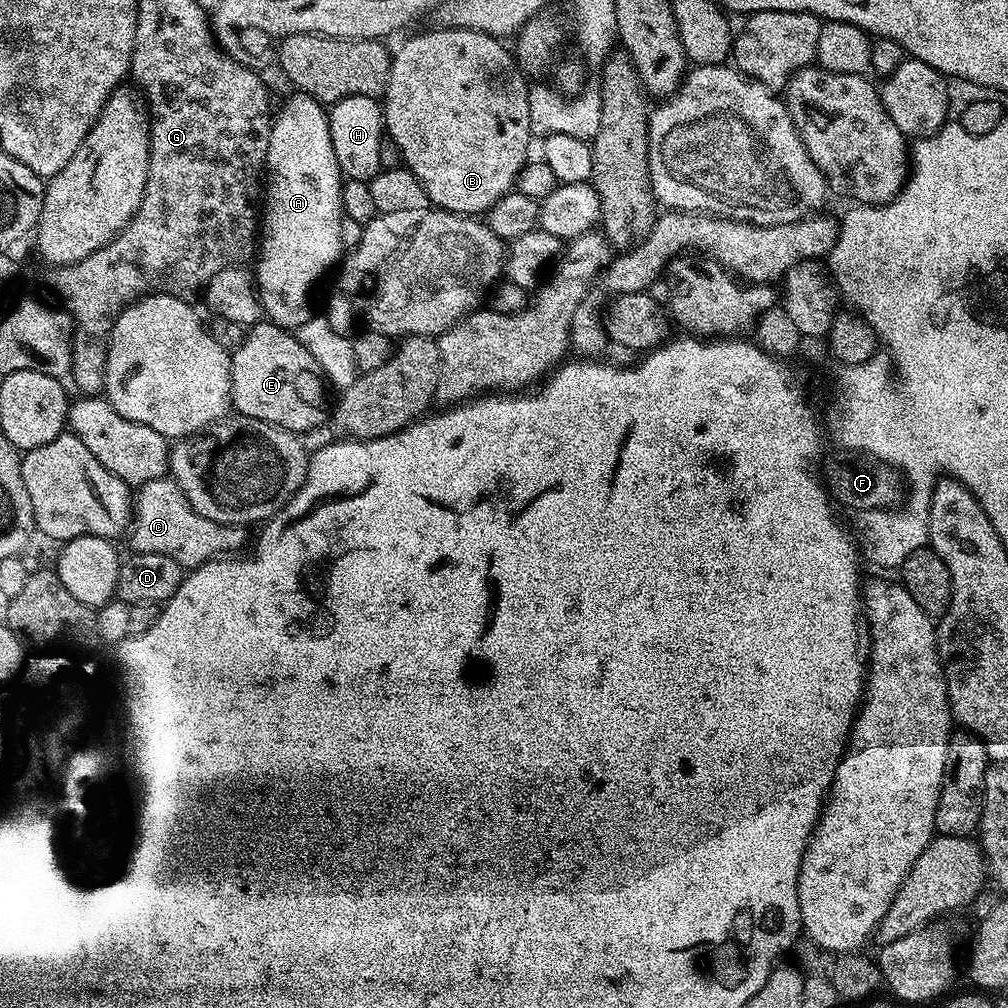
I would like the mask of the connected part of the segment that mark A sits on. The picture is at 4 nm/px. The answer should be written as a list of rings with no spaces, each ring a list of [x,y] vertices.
[[[297,91],[296,96],[292,96],[288,100],[288,105],[285,106],[284,109],[281,110],[280,113],[275,113],[274,119],[272,121],[272,133],[270,134],[270,142],[268,143],[268,158],[266,161],[266,187],[262,192],[262,215],[258,220],[258,255],[255,257],[254,265],[256,264],[256,268],[254,267],[254,275],[256,277],[256,291],[260,293],[260,305],[264,308],[264,316],[267,317],[269,321],[273,324],[277,324],[280,328],[286,328],[289,330],[295,330],[298,326],[302,326],[302,322],[306,322],[309,320],[311,316],[314,315],[314,308],[312,308],[312,304],[308,299],[312,296],[312,287],[315,286],[316,283],[319,282],[320,279],[323,278],[324,275],[327,274],[328,271],[335,269],[337,267],[338,261],[341,259],[340,256],[340,247],[344,244],[344,228],[340,223],[345,223],[346,217],[343,208],[343,188],[345,181],[342,179],[342,173],[340,167],[338,166],[338,158],[334,154],[334,142],[330,142],[330,126],[328,125],[328,113],[326,111],[325,105],[321,104],[320,101],[316,100],[313,96],[307,96],[302,91]]]

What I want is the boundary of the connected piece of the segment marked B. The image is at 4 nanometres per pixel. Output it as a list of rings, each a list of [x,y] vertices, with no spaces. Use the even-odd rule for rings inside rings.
[[[440,26],[437,29],[437,32],[420,32],[417,36],[410,37],[400,49],[395,49],[388,75],[388,85],[382,97],[386,135],[394,138],[394,142],[398,142],[403,167],[409,168],[418,178],[418,182],[422,182],[429,201],[435,207],[461,214],[484,214],[494,207],[504,195],[513,191],[518,174],[524,169],[525,163],[529,159],[528,140],[533,139],[530,126],[530,102],[528,101],[530,84],[525,73],[518,67],[515,55],[509,49],[507,52],[500,45],[503,43],[497,37],[487,36],[484,32],[476,32],[473,28]]]

